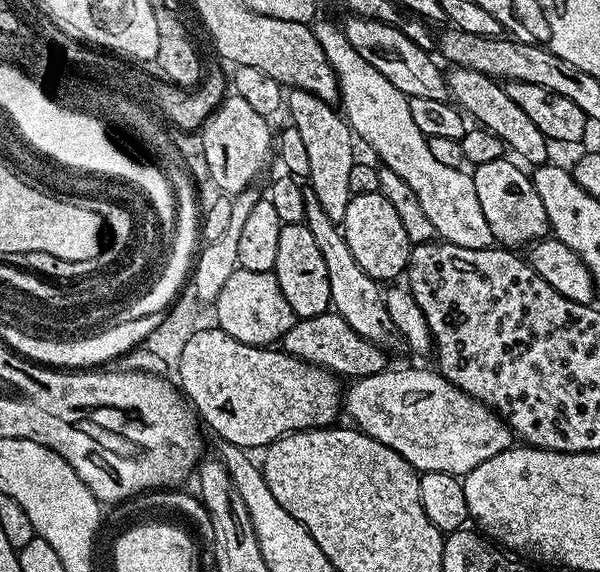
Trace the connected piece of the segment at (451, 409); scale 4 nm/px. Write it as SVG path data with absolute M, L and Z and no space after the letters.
M391 368L353 379L343 393L342 408L355 427L402 454L417 472L445 472L463 478L486 458L513 447L514 433L508 423L494 409L458 390L439 370Z

